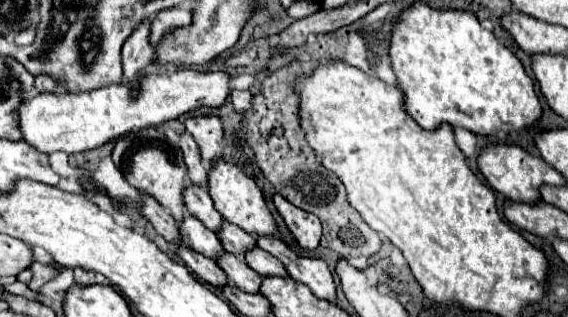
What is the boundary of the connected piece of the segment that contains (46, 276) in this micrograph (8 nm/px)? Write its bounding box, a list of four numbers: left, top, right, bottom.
[27,261,57,291]

